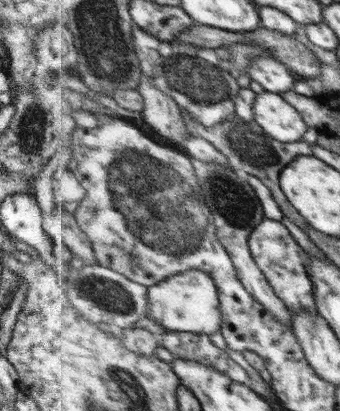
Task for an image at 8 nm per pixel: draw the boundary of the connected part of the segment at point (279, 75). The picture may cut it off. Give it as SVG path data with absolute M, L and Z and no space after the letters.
M275 57L253 59L249 73L265 90L282 95L293 91L300 80L291 68Z

